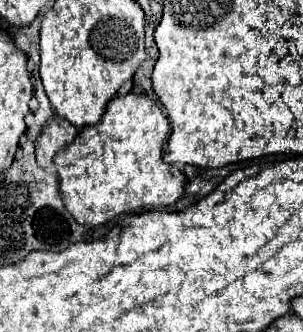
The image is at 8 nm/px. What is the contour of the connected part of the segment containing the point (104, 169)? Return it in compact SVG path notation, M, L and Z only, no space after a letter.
M128 91L108 101L102 119L96 125L86 125L76 135L76 139L64 149L60 149L54 157L58 183L60 183L60 195L66 209L72 213L72 217L80 225L98 227L122 213L134 213L138 209L148 209L148 207L158 209L158 207L176 203L184 195L186 177L178 167L164 163L160 157L160 139L166 139L168 131L170 131L170 125L160 105L144 93L136 95Z

